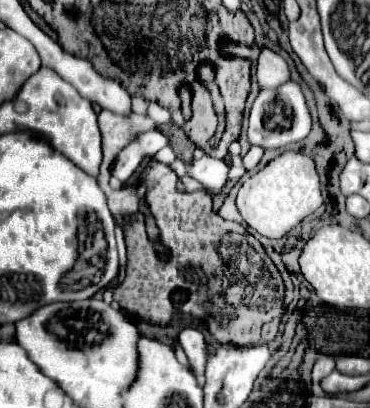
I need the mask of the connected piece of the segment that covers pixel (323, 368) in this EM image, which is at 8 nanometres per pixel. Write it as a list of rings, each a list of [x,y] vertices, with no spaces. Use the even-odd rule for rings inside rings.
[[[320,356],[312,370],[312,380],[320,382],[324,376],[328,376],[334,370],[334,358],[332,356]]]

